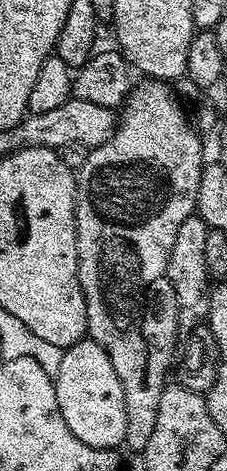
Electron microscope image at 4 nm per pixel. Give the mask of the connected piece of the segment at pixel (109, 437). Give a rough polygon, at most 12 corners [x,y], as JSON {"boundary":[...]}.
{"boundary":[[98,343],[63,350],[53,376],[69,431],[125,442],[121,379]]}

